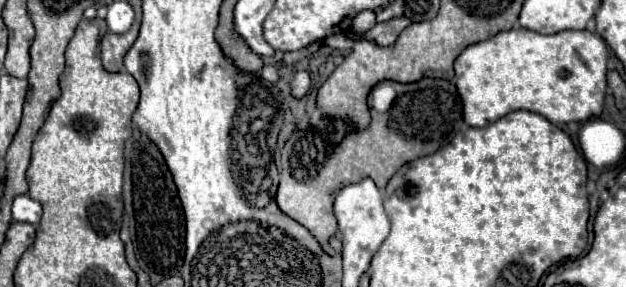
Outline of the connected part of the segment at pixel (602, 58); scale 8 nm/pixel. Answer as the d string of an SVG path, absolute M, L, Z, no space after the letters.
M530 29L502 31L486 41L466 47L454 63L456 87L462 99L462 115L470 127L486 127L510 111L526 109L546 117L550 123L588 121L602 113L606 93L606 61L608 49L598 33L560 31L556 35L540 35Z

